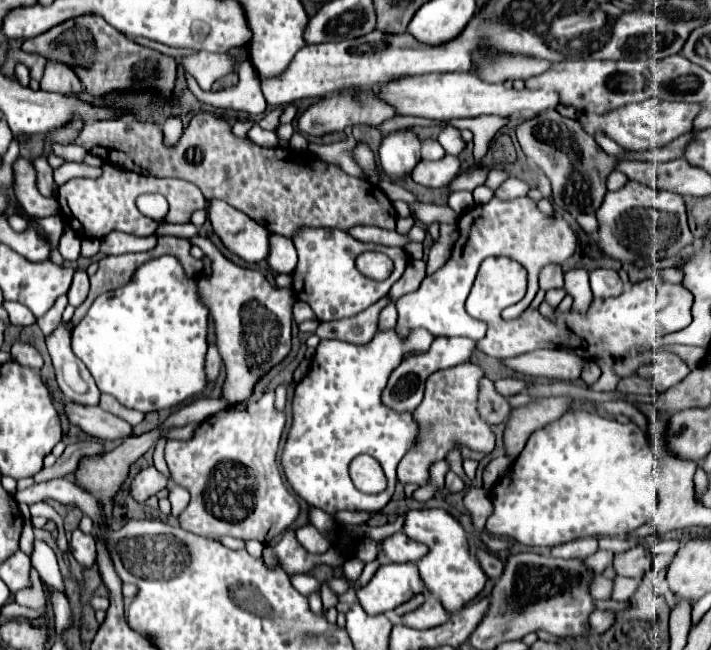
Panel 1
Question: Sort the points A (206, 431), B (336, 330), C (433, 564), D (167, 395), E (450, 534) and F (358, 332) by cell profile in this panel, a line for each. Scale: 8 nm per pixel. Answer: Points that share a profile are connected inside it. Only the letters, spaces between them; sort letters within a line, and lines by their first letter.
A
B F
C E
D

